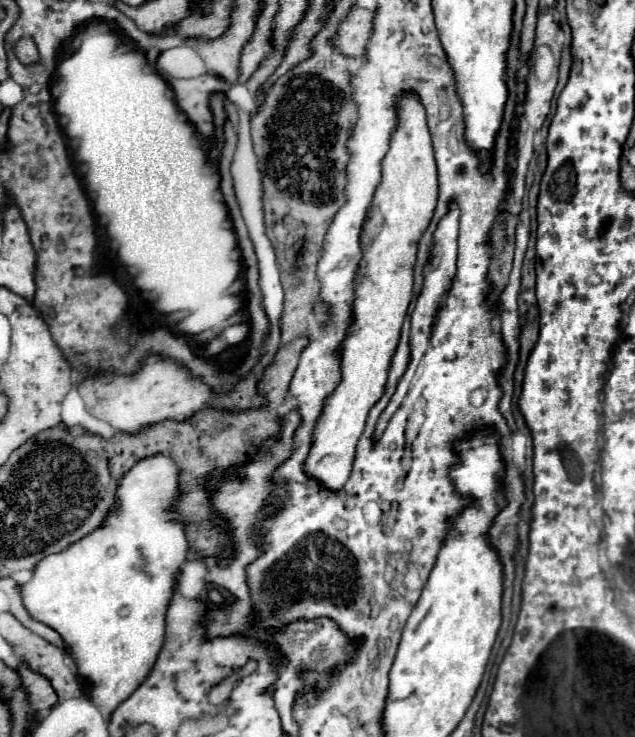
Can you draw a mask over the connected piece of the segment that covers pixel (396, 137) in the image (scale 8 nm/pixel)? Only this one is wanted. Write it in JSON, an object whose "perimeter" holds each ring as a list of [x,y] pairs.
{"perimeter":[[[405,92],[397,98],[397,128],[389,140],[389,152],[381,162],[381,184],[373,194],[373,204],[361,226],[359,244],[363,256],[355,276],[353,324],[339,352],[341,382],[335,392],[325,398],[323,412],[313,430],[315,440],[303,464],[307,478],[319,482],[325,490],[337,492],[347,482],[367,412],[383,394],[387,370],[411,302],[417,242],[431,222],[435,204],[437,168],[425,108],[413,92]]]}

